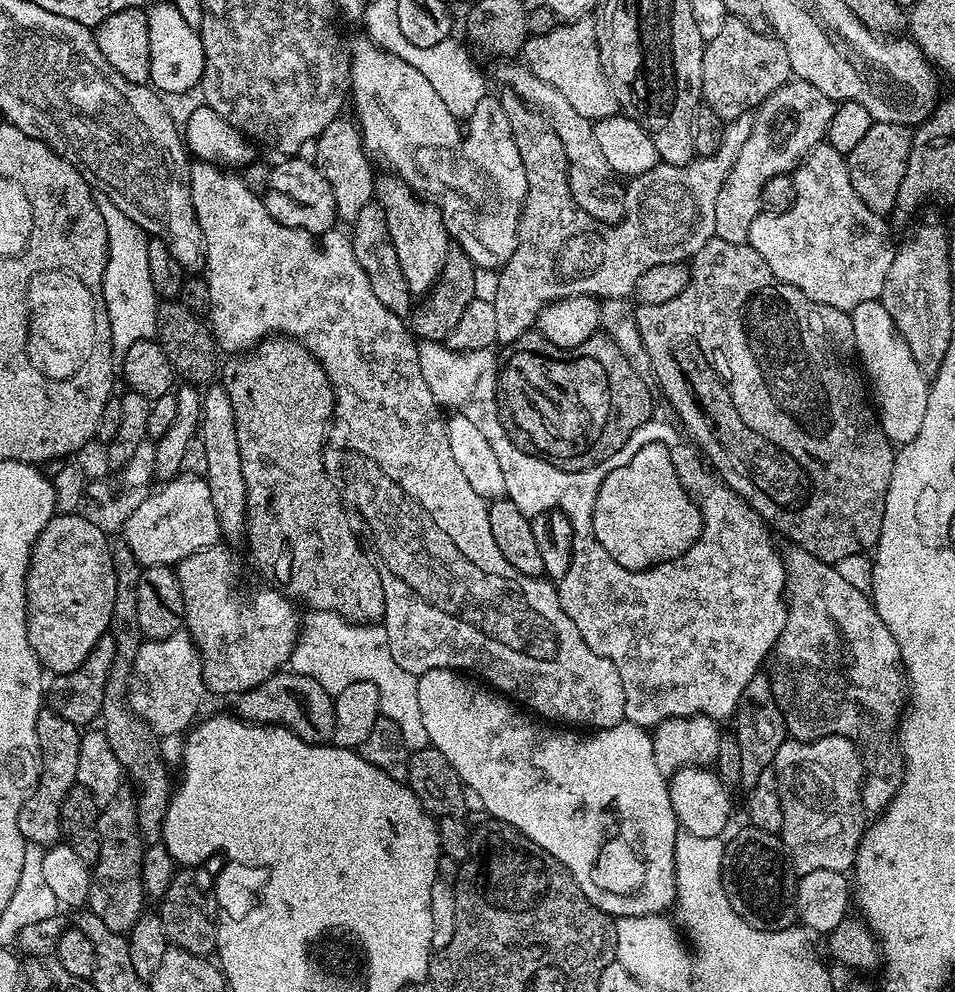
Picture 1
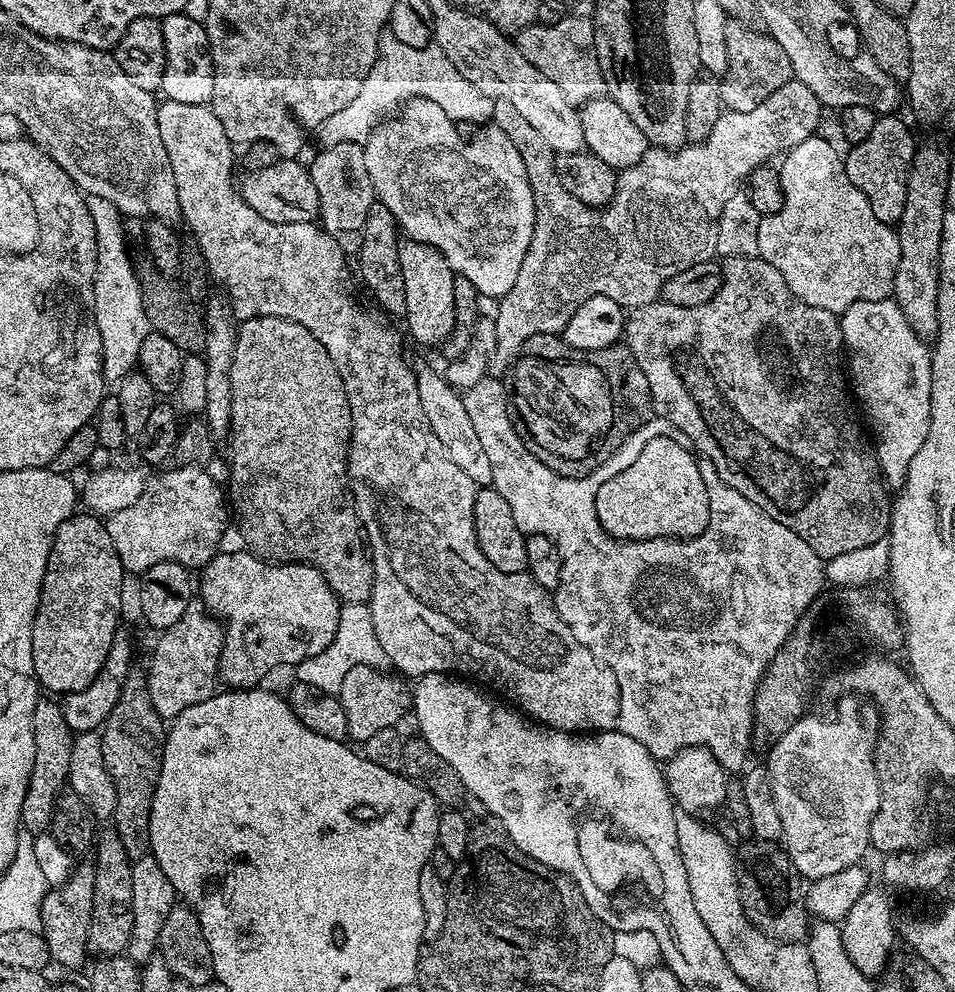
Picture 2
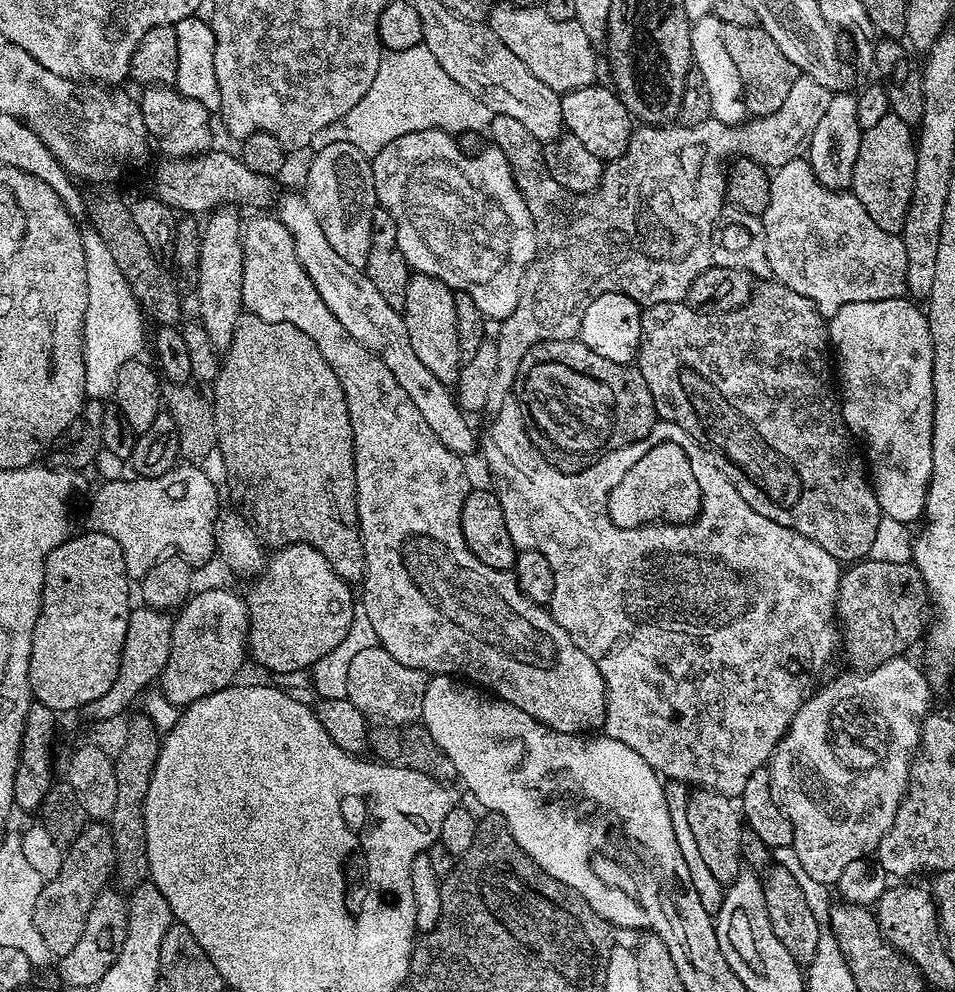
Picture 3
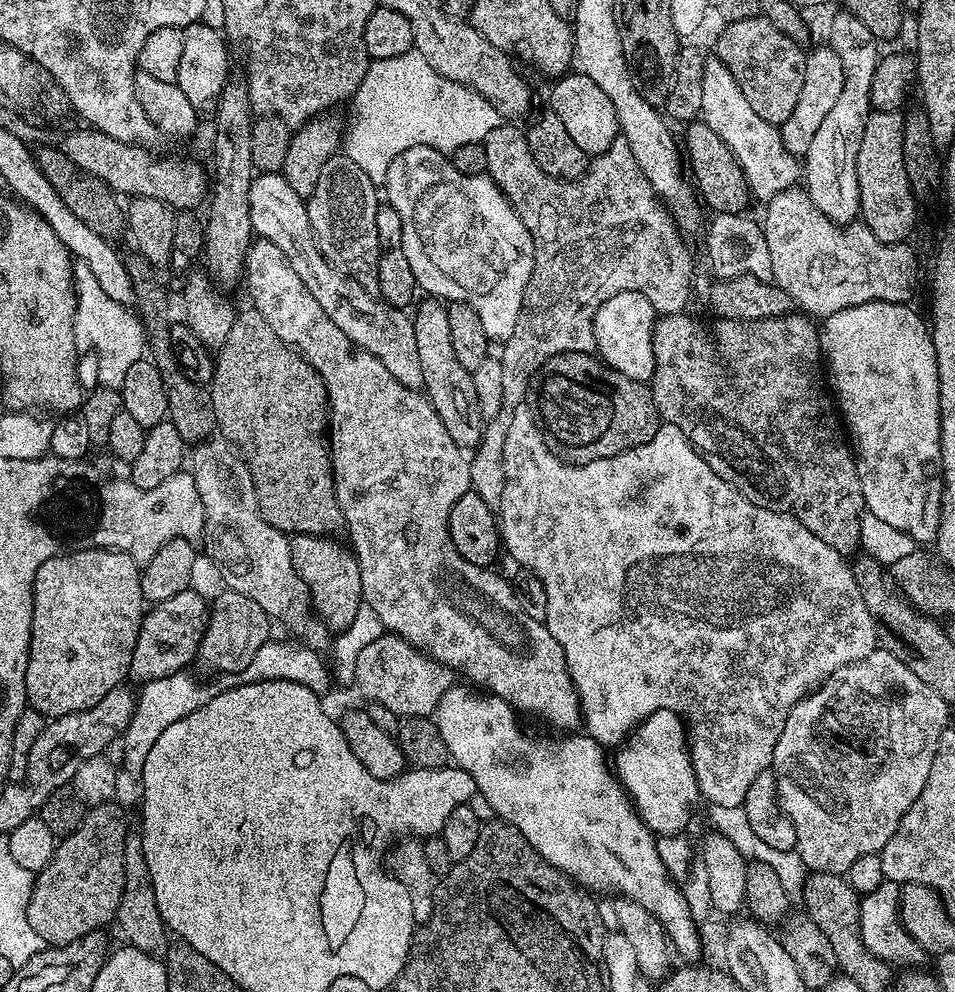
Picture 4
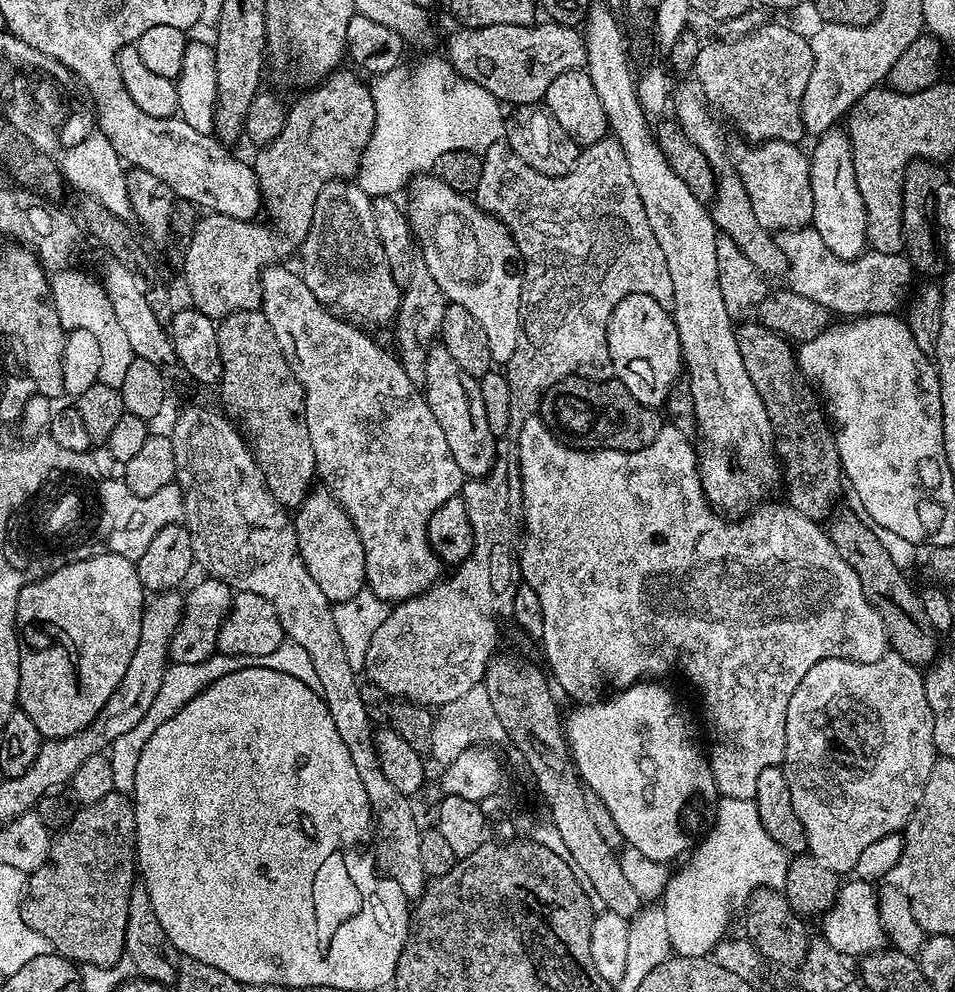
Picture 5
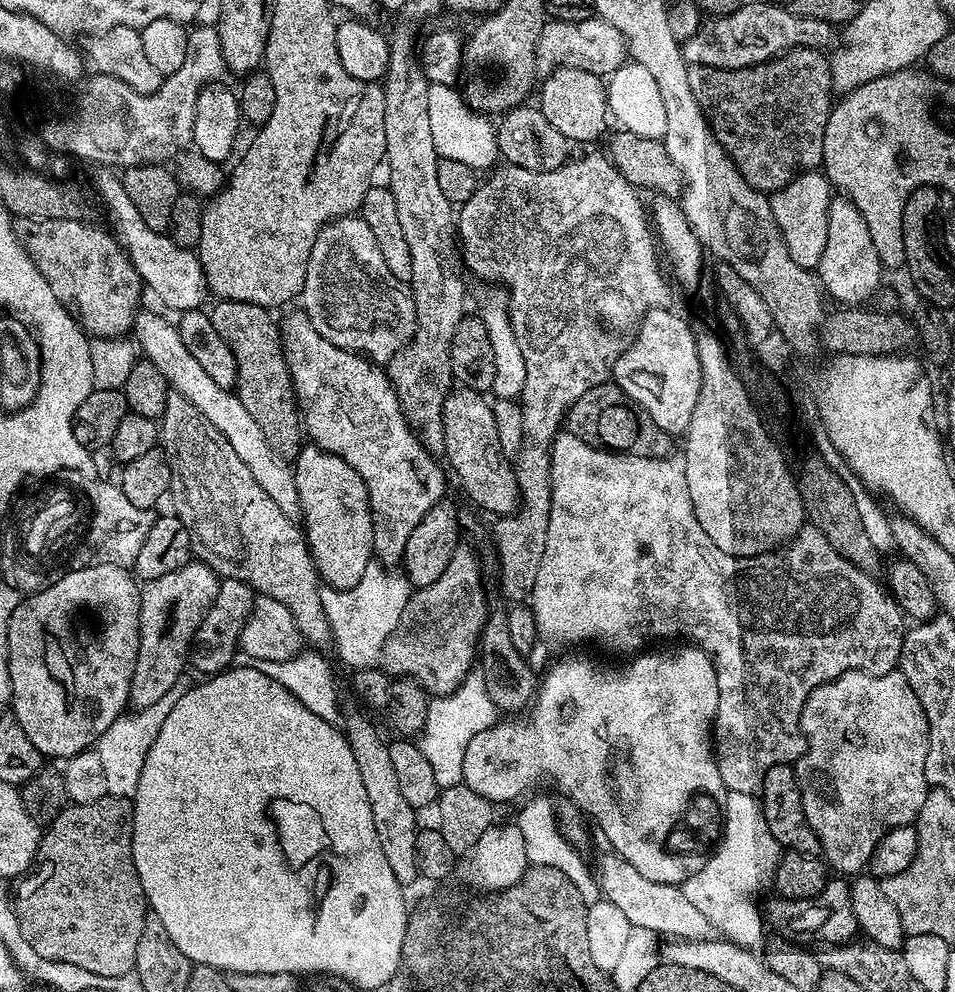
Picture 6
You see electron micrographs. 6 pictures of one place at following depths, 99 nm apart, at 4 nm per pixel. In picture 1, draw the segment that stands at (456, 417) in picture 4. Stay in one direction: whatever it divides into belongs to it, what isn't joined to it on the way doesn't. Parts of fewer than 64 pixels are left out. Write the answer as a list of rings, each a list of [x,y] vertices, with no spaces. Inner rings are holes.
[[[383,175],[375,177],[374,200],[382,206],[386,214],[386,226],[390,226],[390,242],[394,242],[394,250],[398,253],[398,262],[402,266],[402,275],[406,278],[406,286],[413,297],[420,298],[431,292],[446,262],[450,237],[444,226],[444,215],[435,203],[421,198],[400,177]]]

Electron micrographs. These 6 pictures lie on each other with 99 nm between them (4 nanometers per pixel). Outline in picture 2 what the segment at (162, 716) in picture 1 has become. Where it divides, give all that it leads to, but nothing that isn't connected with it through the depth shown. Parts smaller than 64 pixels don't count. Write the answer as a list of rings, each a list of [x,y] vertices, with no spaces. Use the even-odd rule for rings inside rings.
[[[193,602],[188,612],[174,622],[174,626],[159,633],[160,641],[146,667],[146,679],[154,710],[165,718],[174,718],[198,702],[215,696],[220,675],[220,655],[224,645],[224,625],[209,614],[199,603]]]

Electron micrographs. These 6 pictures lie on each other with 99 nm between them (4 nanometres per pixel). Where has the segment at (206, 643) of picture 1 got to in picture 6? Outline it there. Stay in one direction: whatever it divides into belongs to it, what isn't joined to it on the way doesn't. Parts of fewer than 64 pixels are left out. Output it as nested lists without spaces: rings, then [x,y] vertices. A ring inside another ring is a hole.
[[[308,442],[294,457],[294,482],[298,486],[302,531],[308,542],[308,551],[312,554],[312,564],[321,581],[330,588],[349,588],[366,574],[366,566],[373,563],[374,526],[372,511],[368,501],[368,491],[354,466],[332,452],[322,450],[316,444]]]

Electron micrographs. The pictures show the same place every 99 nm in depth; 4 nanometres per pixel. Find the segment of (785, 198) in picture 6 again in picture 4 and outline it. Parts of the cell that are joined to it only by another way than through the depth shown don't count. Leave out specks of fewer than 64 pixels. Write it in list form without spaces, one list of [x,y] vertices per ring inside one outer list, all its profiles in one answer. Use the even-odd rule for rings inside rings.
[[[714,54],[709,55],[704,61],[702,70],[702,122],[718,134],[738,162],[742,174],[748,183],[749,193],[756,196],[761,202],[772,200],[788,188],[797,187],[802,176],[802,164],[797,157],[786,150],[780,137],[777,125],[766,122],[754,114],[750,102],[746,102],[746,94],[730,70],[726,70],[724,63]]]

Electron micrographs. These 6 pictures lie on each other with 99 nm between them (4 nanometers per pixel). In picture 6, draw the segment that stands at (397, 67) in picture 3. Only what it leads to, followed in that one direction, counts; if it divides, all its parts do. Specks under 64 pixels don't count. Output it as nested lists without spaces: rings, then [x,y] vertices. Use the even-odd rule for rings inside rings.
[[[433,84],[428,90],[430,102],[430,128],[434,148],[441,158],[459,160],[477,172],[491,169],[499,159],[495,125],[487,117],[472,110],[463,95],[451,85]]]

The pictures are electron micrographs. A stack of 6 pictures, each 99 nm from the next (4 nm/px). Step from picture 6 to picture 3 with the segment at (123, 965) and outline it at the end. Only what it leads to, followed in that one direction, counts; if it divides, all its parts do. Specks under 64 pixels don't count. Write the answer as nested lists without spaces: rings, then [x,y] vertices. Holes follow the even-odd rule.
[[[89,822],[82,834],[78,834],[76,841],[68,845],[62,870],[58,870],[53,880],[45,883],[34,907],[34,925],[37,926],[39,934],[42,934],[42,939],[53,957],[59,958],[74,950],[78,938],[82,938],[84,933],[90,906],[94,906],[98,893],[109,887],[115,866],[116,855],[111,827],[104,822]]]

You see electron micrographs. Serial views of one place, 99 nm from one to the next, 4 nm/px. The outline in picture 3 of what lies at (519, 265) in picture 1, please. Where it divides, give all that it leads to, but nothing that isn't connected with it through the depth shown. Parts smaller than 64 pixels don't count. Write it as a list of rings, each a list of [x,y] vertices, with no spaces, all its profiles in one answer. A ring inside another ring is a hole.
[[[800,74],[797,75],[794,86],[790,86],[790,94],[786,94],[786,102],[782,102],[782,106],[778,106],[778,110],[774,110],[774,114],[770,114],[769,116],[757,116],[742,124],[724,124],[721,120],[710,119],[706,122],[698,122],[698,126],[686,126],[685,124],[676,122],[671,126],[637,127],[633,131],[624,153],[618,158],[605,163],[602,182],[598,187],[593,192],[582,193],[566,190],[564,186],[554,181],[544,161],[542,141],[534,138],[534,134],[530,134],[530,130],[526,130],[526,126],[522,126],[522,122],[518,122],[509,116],[493,115],[490,125],[490,133],[492,132],[492,136],[490,134],[491,143],[502,150],[506,156],[506,161],[509,162],[513,180],[526,202],[526,206],[530,210],[530,218],[534,218],[538,247],[536,249],[536,256],[532,259],[532,265],[528,268],[528,272],[524,276],[524,285],[519,292],[518,306],[514,306],[511,314],[499,325],[500,333],[494,336],[494,343],[498,350],[498,374],[494,374],[494,386],[490,388],[490,398],[488,399],[489,405],[498,406],[504,401],[506,398],[505,389],[508,389],[508,384],[511,384],[515,379],[515,375],[519,373],[522,358],[536,344],[541,344],[547,340],[574,340],[579,337],[580,327],[582,326],[582,314],[586,310],[586,306],[590,306],[590,302],[594,302],[594,298],[598,298],[607,292],[617,292],[618,294],[626,294],[630,298],[634,298],[644,306],[661,304],[662,302],[679,304],[687,301],[688,291],[694,282],[694,278],[698,278],[698,274],[702,274],[702,270],[706,270],[713,265],[712,237],[716,235],[716,229],[720,222],[720,214],[726,207],[726,193],[728,191],[726,165],[733,158],[740,157],[763,164],[769,170],[775,170],[786,166],[786,162],[801,159],[807,153],[808,146],[814,138],[814,130],[818,126],[818,121],[822,119],[822,114],[826,114],[826,106],[830,106],[832,97],[833,93],[829,92],[826,86],[822,86],[822,82],[816,82],[814,78]]]

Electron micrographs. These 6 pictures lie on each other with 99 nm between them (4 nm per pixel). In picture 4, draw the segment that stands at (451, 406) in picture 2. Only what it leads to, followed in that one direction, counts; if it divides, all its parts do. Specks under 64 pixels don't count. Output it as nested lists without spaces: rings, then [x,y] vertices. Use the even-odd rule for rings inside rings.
[[[265,172],[255,175],[248,201],[253,231],[261,239],[273,242],[282,250],[282,254],[286,254],[294,274],[348,340],[357,349],[378,357],[382,366],[402,385],[421,389],[422,364],[419,361],[412,316],[405,309],[390,307],[373,293],[368,294],[365,289],[367,287],[361,281],[345,276],[325,259],[310,226],[307,201],[290,186],[283,173]]]

